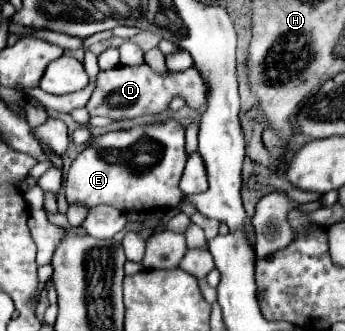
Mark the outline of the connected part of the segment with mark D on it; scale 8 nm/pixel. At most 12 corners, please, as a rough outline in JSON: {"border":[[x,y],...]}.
{"border":[[140,67],[98,73],[90,115],[156,115],[174,95],[204,107],[196,67],[166,77]]}

